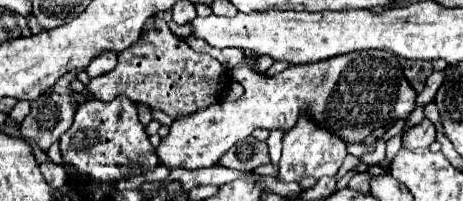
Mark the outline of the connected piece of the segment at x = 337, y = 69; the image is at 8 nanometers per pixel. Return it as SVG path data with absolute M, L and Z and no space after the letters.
M364 49L364 51L352 51L346 55L330 57L330 61L318 61L318 65L290 65L282 73L268 77L262 73L256 73L254 69L246 65L238 65L230 71L232 79L238 81L244 87L244 95L234 103L214 103L206 109L200 109L198 113L190 117L180 117L170 127L170 133L162 143L156 147L156 155L160 163L168 167L186 167L186 169L200 169L200 167L212 167L218 163L218 159L238 141L252 135L254 129L278 129L288 133L300 113L306 113L310 121L336 137L340 137L344 143L362 143L372 135L372 131L382 129L390 125L396 119L406 119L416 107L416 89L410 85L410 81L404 77L404 69L398 61L398 57L390 51L382 49Z

